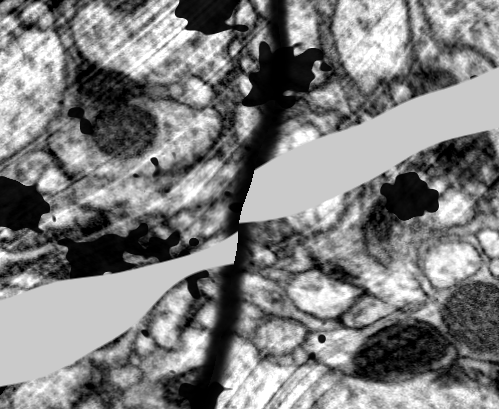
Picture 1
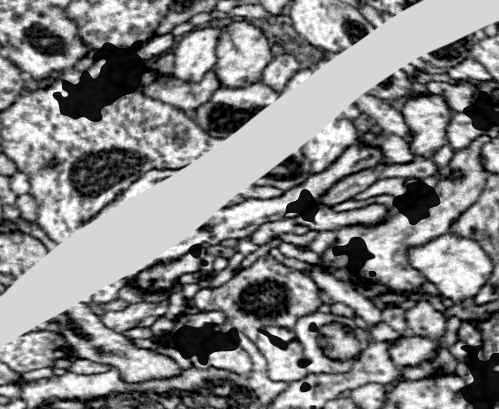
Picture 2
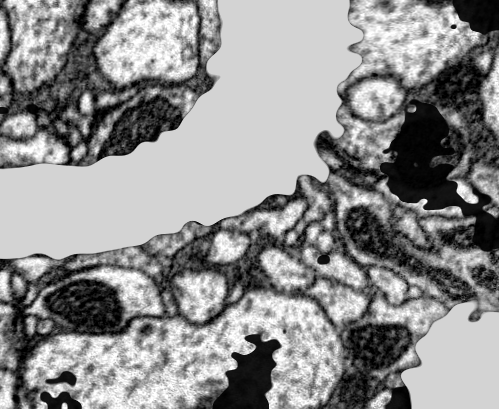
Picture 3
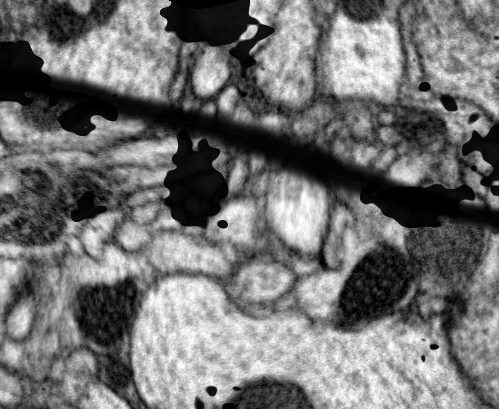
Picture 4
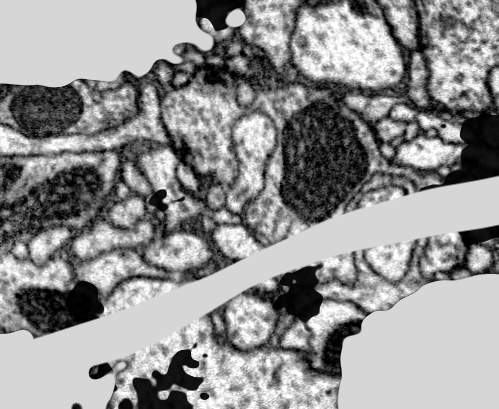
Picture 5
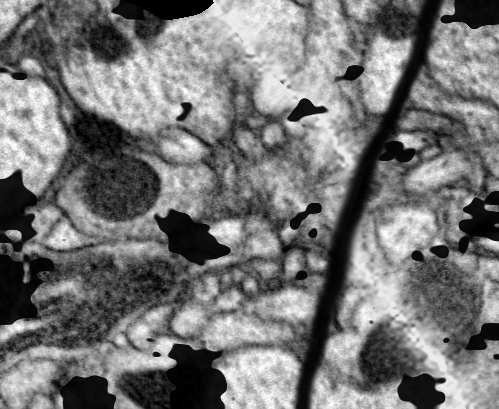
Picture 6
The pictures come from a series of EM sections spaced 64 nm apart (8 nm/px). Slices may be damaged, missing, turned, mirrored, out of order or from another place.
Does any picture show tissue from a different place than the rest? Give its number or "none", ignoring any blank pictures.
2

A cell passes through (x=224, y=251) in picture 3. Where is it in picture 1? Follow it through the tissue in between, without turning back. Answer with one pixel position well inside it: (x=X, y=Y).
(x=326, y=298)

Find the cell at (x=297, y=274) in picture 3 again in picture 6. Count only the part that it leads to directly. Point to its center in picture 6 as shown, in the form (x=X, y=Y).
(x=289, y=304)

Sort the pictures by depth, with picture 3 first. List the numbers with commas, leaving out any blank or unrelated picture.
3, 5, 6, 4, 1

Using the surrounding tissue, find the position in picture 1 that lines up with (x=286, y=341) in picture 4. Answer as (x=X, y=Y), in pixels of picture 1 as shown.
(x=305, y=388)

